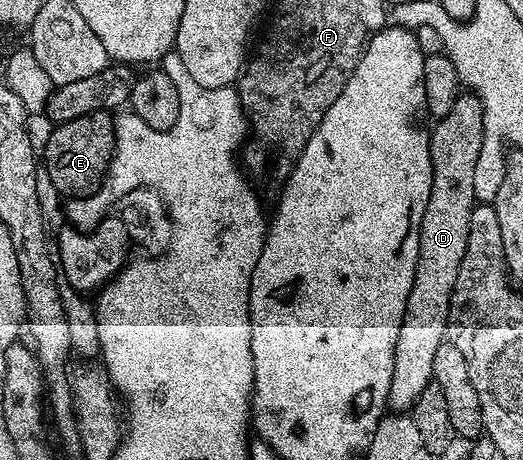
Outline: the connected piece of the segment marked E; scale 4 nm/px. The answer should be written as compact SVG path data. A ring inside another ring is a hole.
M108 111L87 113L52 128L45 143L43 169L51 177L55 189L62 197L83 199L94 195L101 188L101 182L109 171L115 145L115 119Z

